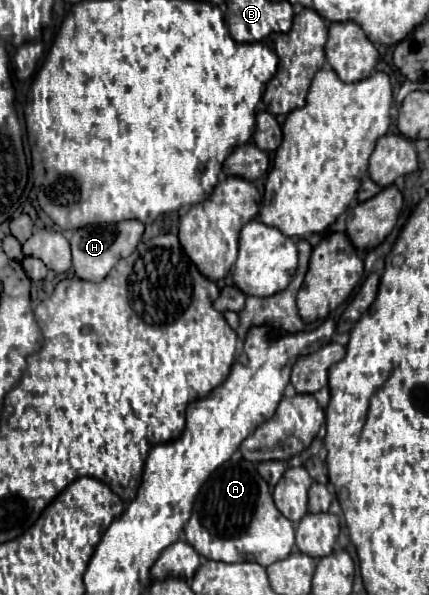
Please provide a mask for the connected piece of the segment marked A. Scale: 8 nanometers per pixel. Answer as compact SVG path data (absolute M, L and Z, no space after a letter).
M245 459L227 461L211 473L195 499L185 537L199 555L223 563L257 561L267 567L296 550L293 523L277 511L265 479Z

